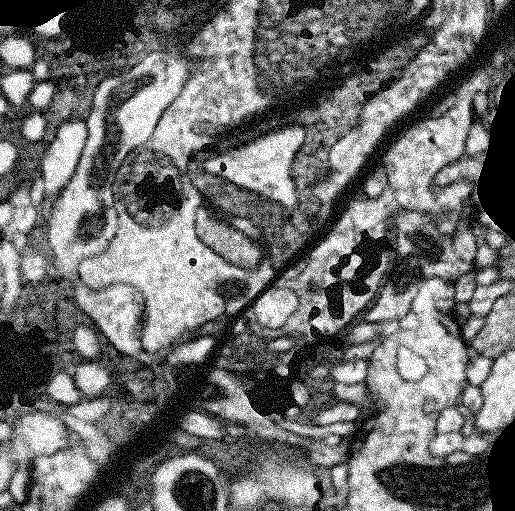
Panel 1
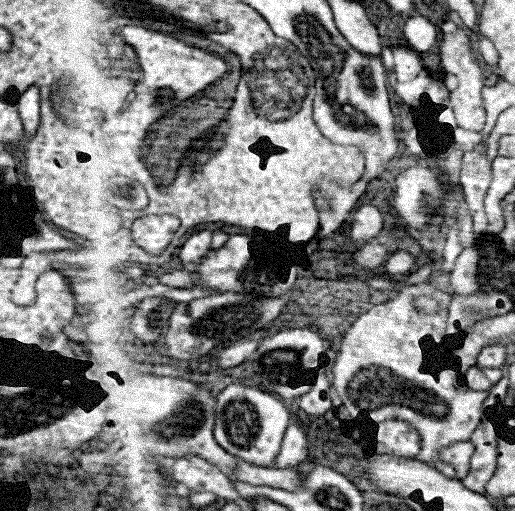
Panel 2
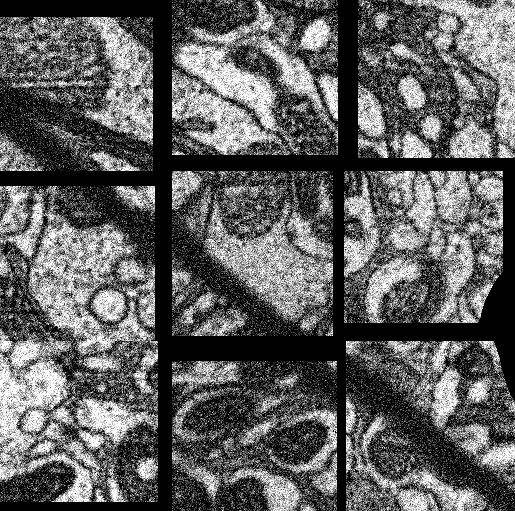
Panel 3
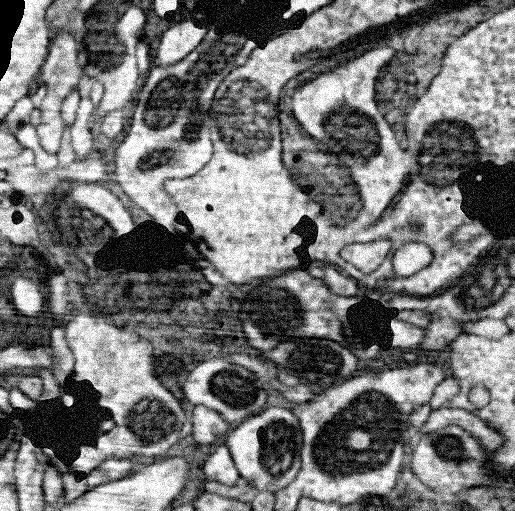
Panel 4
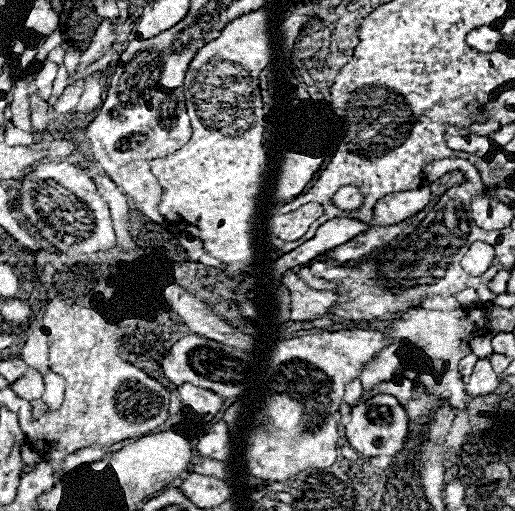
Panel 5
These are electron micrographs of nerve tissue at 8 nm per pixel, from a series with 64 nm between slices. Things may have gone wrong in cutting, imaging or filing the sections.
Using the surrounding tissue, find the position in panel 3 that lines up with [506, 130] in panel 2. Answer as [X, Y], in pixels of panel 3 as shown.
[488, 224]

